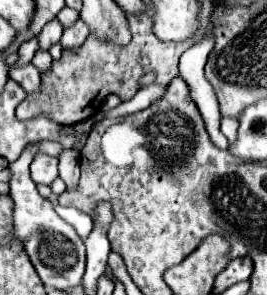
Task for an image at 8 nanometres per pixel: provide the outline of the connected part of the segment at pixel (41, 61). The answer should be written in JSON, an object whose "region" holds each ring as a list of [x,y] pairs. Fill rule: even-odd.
{"region":[[[35,52],[35,56],[33,56],[33,60],[31,60],[31,64],[33,66],[37,66],[39,68],[39,72],[43,74],[43,72],[47,72],[49,68],[51,68],[51,62],[53,62],[53,58],[49,56],[49,52]]]}

